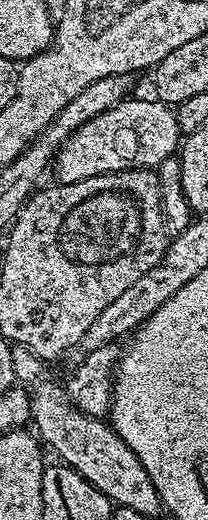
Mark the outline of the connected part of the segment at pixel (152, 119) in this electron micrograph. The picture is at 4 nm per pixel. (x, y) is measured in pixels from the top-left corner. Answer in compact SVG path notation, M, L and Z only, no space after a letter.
M130 98L111 110L83 122L61 144L51 165L57 184L74 184L99 174L126 172L128 168L155 170L167 157L174 155L182 143L176 111L162 100Z

